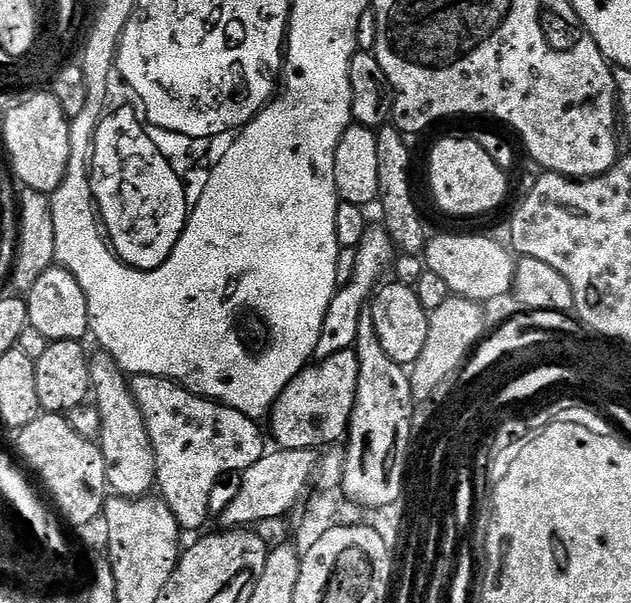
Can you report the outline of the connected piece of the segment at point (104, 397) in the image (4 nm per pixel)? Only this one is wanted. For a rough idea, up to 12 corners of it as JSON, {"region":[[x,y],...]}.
{"region":[[88,362],[102,462],[117,496],[144,498],[156,459],[129,377]]}

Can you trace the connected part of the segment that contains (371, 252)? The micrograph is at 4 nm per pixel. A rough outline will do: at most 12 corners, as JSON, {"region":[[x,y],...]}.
{"region":[[369,226],[353,277],[322,318],[317,357],[355,345],[362,314],[393,267],[383,226]]}

